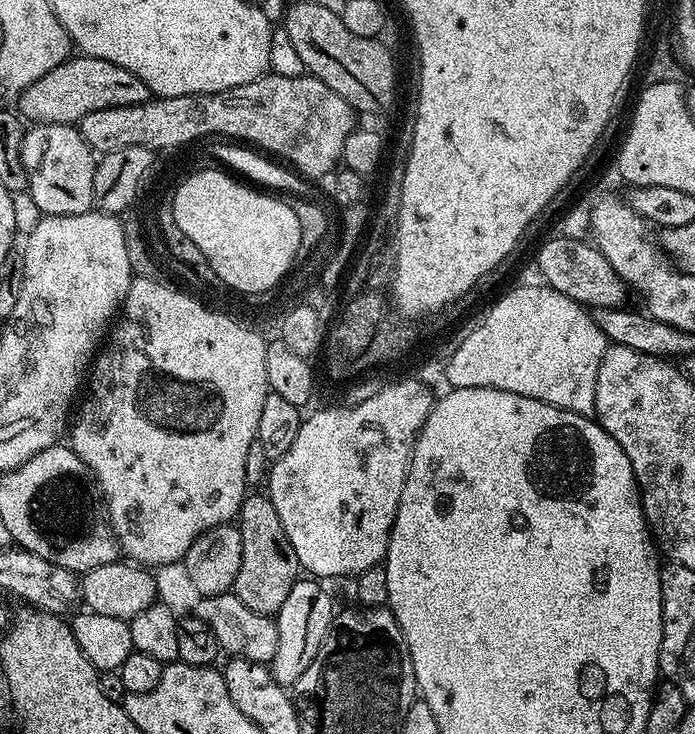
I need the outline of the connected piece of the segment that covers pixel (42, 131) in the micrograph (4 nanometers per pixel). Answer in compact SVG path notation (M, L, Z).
M32 124L25 131L22 142L22 166L26 170L28 191L38 204L38 210L46 216L73 216L89 211L93 207L94 170L97 153L82 138L79 127L71 124Z

